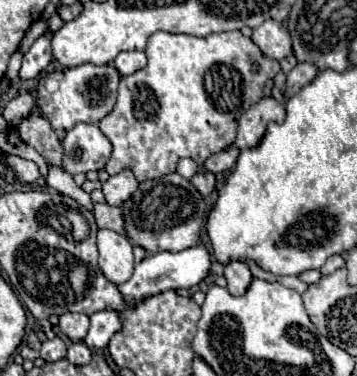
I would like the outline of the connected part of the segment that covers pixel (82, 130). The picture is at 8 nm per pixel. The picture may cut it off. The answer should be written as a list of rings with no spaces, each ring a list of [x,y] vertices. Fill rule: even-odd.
[[[78,123],[64,139],[64,171],[70,175],[100,171],[108,163],[112,143],[98,125]]]

